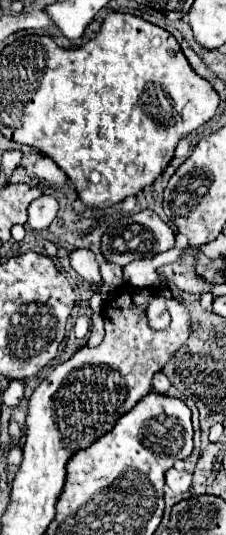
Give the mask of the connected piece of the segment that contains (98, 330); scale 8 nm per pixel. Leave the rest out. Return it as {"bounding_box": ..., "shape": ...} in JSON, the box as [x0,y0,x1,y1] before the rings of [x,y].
{"bounding_box":[88,312,104,346],"shape":[[[102,312],[92,314],[92,332],[88,338],[88,346],[98,346],[104,338],[104,326],[102,326]]]}

